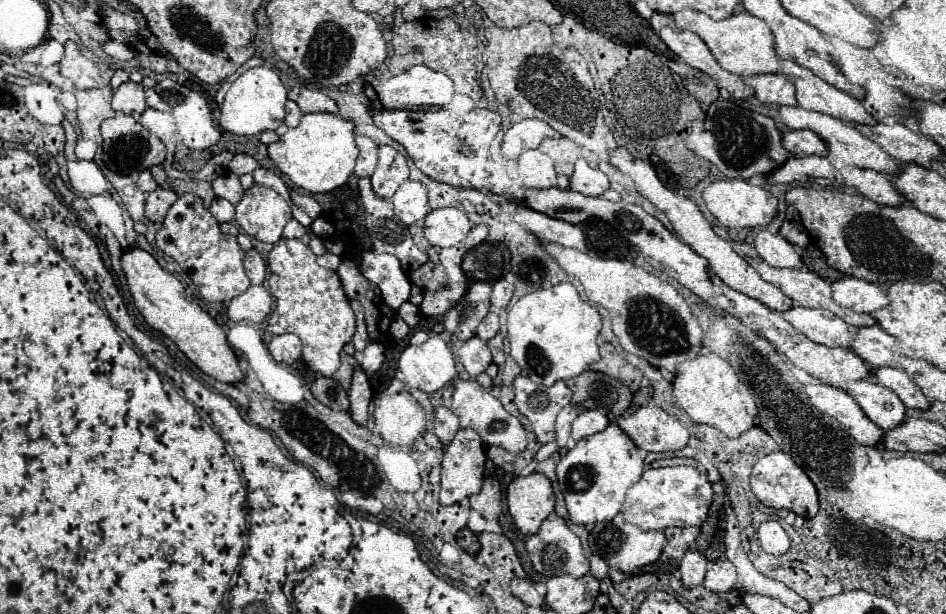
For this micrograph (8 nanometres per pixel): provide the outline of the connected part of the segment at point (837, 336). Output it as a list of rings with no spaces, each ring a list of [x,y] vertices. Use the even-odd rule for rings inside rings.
[[[793,306],[781,312],[781,316],[817,344],[825,344],[831,348],[851,344],[851,326],[825,308]]]

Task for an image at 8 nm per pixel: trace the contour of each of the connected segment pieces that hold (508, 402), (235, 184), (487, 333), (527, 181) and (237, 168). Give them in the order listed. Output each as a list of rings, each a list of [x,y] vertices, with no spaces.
[[[493,386],[491,392],[503,402],[503,406],[509,410],[509,412],[519,412],[513,404],[513,388],[511,386]]]
[[[227,172],[227,174],[219,176],[219,178],[215,178],[213,180],[213,190],[215,190],[215,194],[219,198],[229,200],[231,204],[237,204],[241,200],[241,196],[243,196],[243,188],[239,184],[239,176],[235,176],[233,172]]]
[[[489,312],[481,324],[479,324],[479,330],[477,330],[477,336],[481,340],[491,340],[495,334],[499,332],[499,316],[495,312]]]
[[[525,150],[519,158],[519,176],[525,188],[557,186],[557,174],[551,158],[541,150]]]
[[[235,154],[233,156],[233,160],[231,160],[231,170],[235,172],[235,174],[253,174],[253,170],[257,168],[259,164],[257,164],[257,160],[251,156],[251,154]]]

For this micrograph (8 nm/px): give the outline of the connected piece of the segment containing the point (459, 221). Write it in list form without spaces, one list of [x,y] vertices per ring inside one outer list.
[[[439,208],[439,210],[431,210],[431,212],[425,216],[425,220],[419,220],[419,222],[416,222],[409,227],[409,232],[411,233],[415,244],[417,244],[417,240],[415,240],[415,230],[413,230],[415,226],[419,226],[423,238],[429,240],[429,244],[425,246],[425,250],[427,250],[427,248],[429,248],[429,250],[433,248],[433,250],[437,252],[437,260],[439,260],[439,252],[441,252],[443,248],[457,246],[457,244],[469,234],[469,230],[471,230],[473,224],[469,222],[467,214],[465,214],[463,210],[459,210],[459,208]]]

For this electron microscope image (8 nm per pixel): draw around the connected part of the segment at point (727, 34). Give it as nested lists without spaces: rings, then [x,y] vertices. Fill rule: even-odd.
[[[681,10],[675,14],[675,24],[681,30],[691,30],[699,34],[717,62],[733,74],[751,76],[751,74],[769,74],[779,72],[779,56],[775,56],[775,36],[771,28],[751,12],[737,12],[723,20],[711,20],[707,14],[697,10]]]

